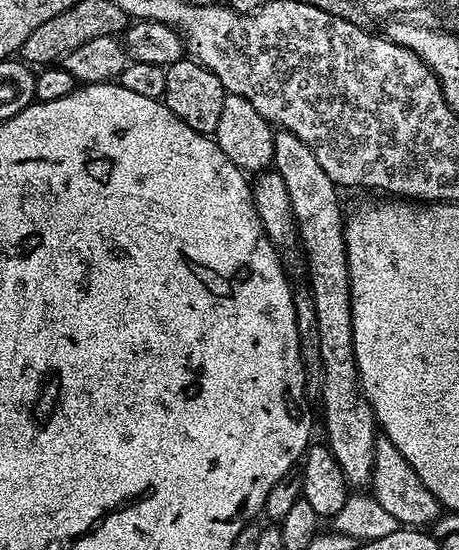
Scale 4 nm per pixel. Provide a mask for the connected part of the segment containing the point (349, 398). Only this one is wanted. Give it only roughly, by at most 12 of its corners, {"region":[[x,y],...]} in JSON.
{"region":[[273,135],[309,264],[325,438],[373,481],[377,418],[355,360],[339,188],[299,136]]}

